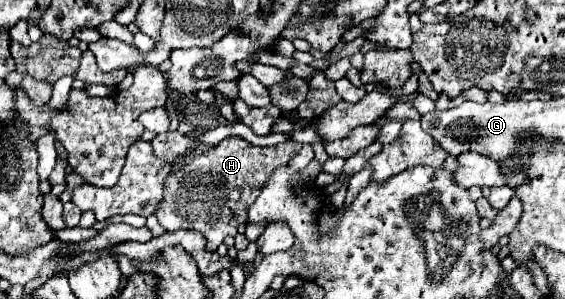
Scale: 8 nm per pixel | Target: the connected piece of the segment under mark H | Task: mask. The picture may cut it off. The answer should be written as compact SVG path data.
M231 136L225 138L215 146L213 150L195 156L195 160L191 164L187 164L183 170L179 170L177 174L171 174L165 180L165 194L161 200L161 208L155 212L159 224L167 230L167 232L177 232L177 230L195 230L201 232L207 240L207 250L215 252L217 246L225 240L225 236L235 236L239 224L245 224L245 208L257 198L257 192L261 190L261 184L265 184L265 180L281 166L287 164L295 154L297 148L301 148L299 144L293 142L283 142L277 146L257 147L239 136Z

